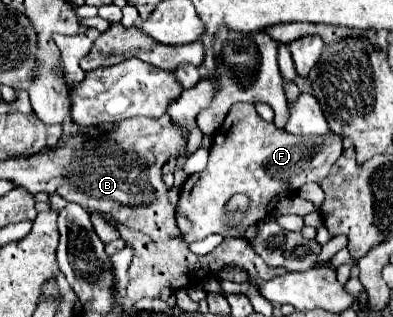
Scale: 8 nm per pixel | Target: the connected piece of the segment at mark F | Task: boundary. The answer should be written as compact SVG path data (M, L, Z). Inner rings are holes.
M233 104L223 126L213 134L209 166L199 174L189 176L181 188L179 210L193 220L193 230L183 240L191 244L211 234L221 234L223 238L243 238L249 226L261 222L273 212L277 200L289 196L289 192L297 194L297 190L307 182L321 184L341 152L343 144L335 134L319 138L293 136L275 128L275 124L265 122L255 112L253 104ZM233 194L247 194L251 198L251 208L247 216L239 220L239 228L235 228L235 232L227 230L223 212L225 202Z

